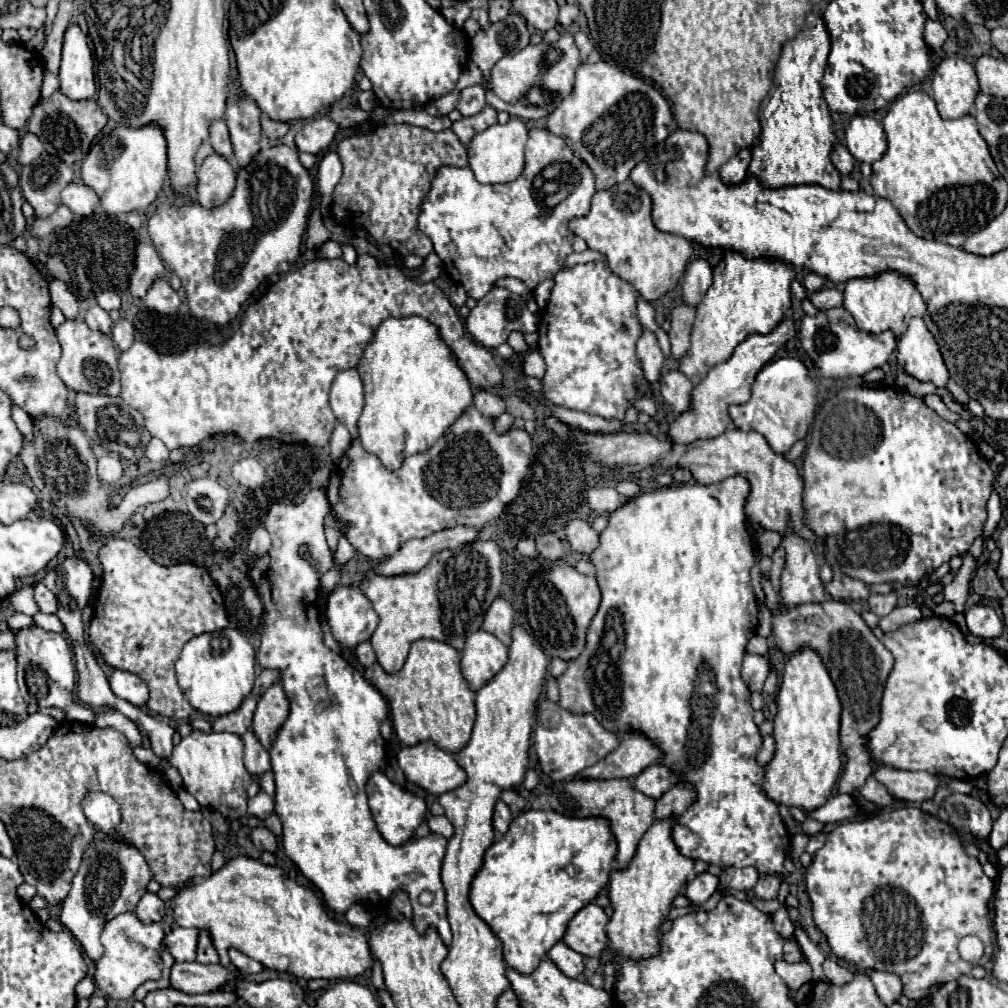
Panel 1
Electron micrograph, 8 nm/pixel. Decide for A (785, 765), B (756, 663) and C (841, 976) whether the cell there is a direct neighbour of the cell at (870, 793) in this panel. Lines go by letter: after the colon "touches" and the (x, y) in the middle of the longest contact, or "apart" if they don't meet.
A: apart
B: apart
C: apart

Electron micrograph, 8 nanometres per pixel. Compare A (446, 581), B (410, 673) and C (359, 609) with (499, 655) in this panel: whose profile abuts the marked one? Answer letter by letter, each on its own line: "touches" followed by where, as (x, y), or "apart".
A: touches (468, 636)
B: touches (462, 676)
C: apart

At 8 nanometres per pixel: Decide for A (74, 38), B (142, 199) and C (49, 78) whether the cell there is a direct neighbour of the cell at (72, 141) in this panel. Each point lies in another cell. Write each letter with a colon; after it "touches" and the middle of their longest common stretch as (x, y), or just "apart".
A: touches (75, 99)
B: touches (89, 148)
C: touches (49, 95)

